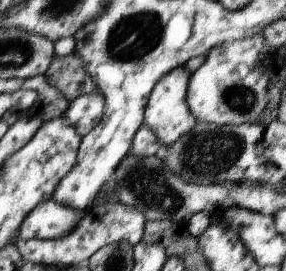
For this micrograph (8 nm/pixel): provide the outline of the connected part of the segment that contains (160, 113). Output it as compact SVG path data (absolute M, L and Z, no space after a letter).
M178 66L154 86L153 93L150 95L149 103L145 109L144 123L154 131L156 137L168 147L190 131L196 124L196 119L190 111L187 102L187 87L189 84L191 71L184 66Z

